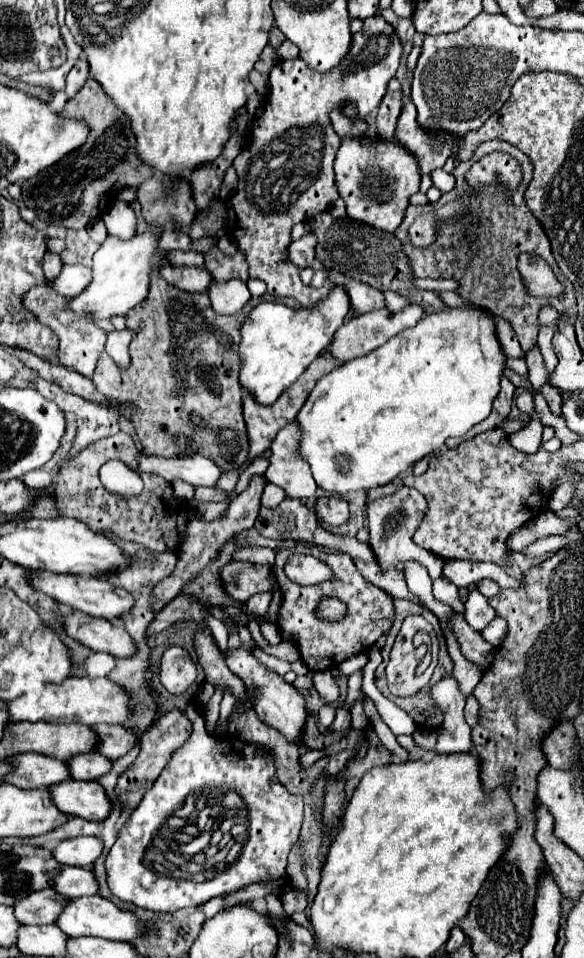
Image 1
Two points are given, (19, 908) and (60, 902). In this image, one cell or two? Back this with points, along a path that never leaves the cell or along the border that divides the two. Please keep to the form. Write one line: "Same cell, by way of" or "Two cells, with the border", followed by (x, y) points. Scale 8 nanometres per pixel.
Same cell, by way of (39, 902)

